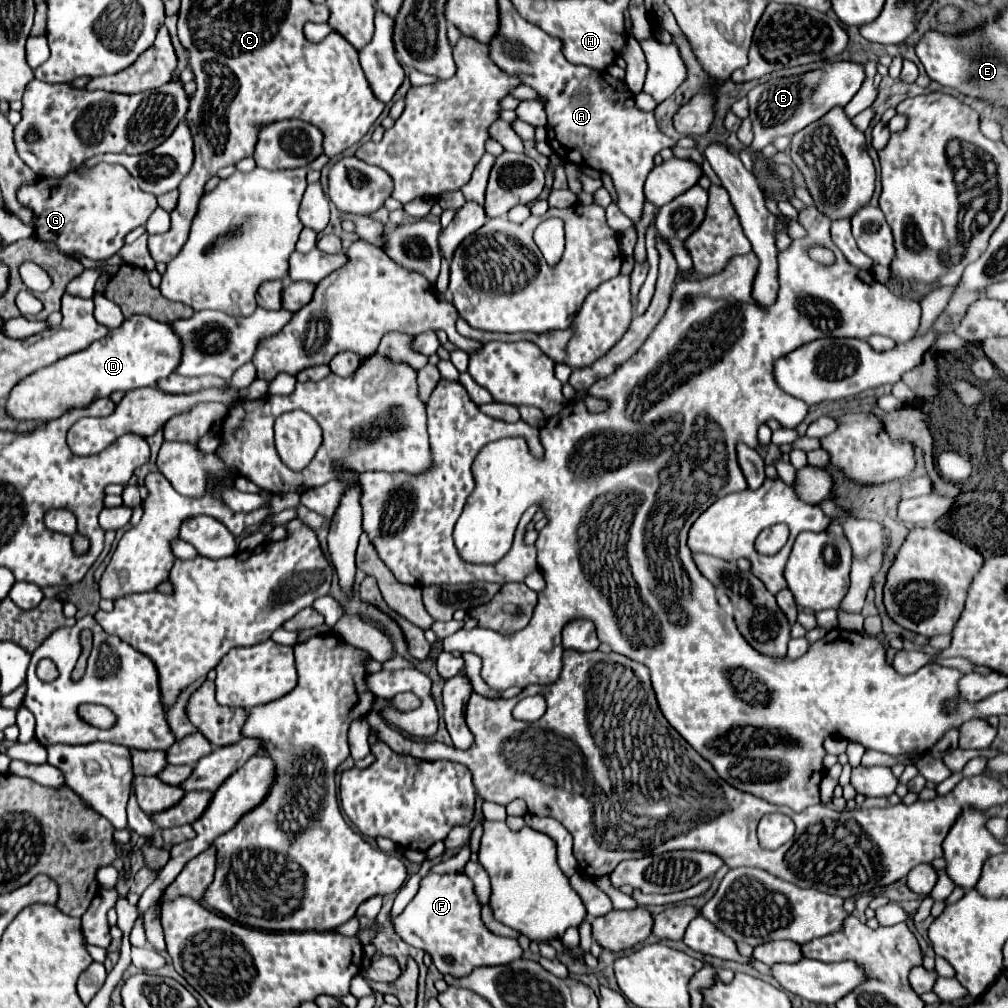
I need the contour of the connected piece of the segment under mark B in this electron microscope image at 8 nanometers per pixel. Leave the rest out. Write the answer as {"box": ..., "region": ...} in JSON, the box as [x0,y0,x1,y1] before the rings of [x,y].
{"box":[749,62,865,150],"region":[[[831,62],[823,68],[799,74],[799,76],[781,76],[769,78],[763,84],[757,84],[749,90],[749,118],[753,122],[755,140],[751,144],[753,150],[761,150],[773,138],[791,136],[811,122],[825,116],[835,106],[845,108],[849,100],[859,92],[861,84],[865,82],[865,70],[857,62]]]}

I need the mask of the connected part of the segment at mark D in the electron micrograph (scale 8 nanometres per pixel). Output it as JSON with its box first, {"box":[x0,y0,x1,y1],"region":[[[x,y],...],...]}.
{"box":[5,316,181,420],"region":[[[131,316],[119,328],[109,330],[109,334],[103,340],[97,340],[95,344],[85,348],[83,352],[75,352],[71,356],[65,356],[63,360],[57,360],[55,364],[41,368],[39,372],[33,372],[31,376],[23,378],[11,390],[11,394],[5,402],[5,408],[13,418],[19,418],[19,420],[27,420],[27,418],[51,420],[55,416],[61,416],[69,408],[87,406],[91,400],[109,396],[115,390],[133,390],[133,388],[141,388],[141,386],[157,386],[157,382],[161,378],[167,378],[175,370],[175,366],[179,364],[179,356],[181,356],[179,338],[171,332],[169,324],[155,322],[147,316]]]}

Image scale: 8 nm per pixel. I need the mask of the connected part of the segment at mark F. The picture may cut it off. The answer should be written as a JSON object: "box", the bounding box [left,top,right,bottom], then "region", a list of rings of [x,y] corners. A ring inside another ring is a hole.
{"box":[393,872,521,976],"region":[[[429,872],[421,884],[415,898],[407,908],[393,920],[397,934],[411,946],[427,950],[433,956],[435,968],[441,974],[467,976],[477,966],[497,966],[511,964],[521,958],[521,948],[517,940],[491,934],[479,918],[479,902],[475,900],[473,884],[465,874],[433,874]],[[443,956],[453,956],[453,966],[445,966]]]}

